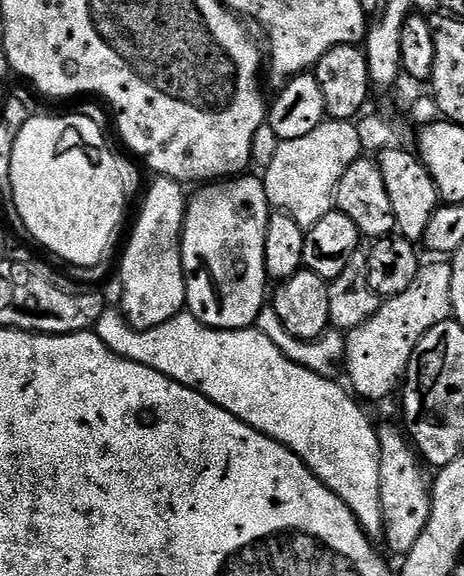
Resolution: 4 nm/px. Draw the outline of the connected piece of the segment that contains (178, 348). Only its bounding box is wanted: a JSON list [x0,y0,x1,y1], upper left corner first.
[94,309,383,541]

